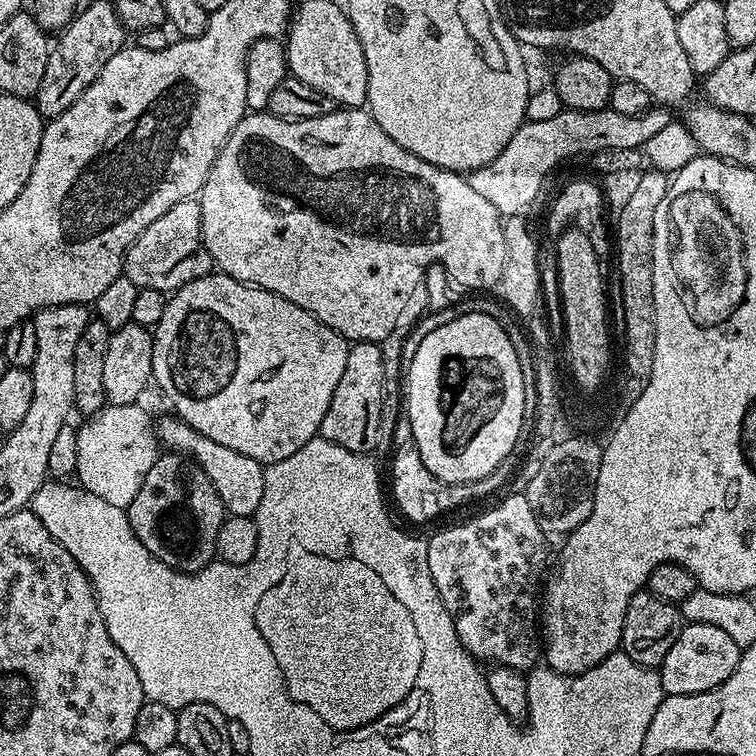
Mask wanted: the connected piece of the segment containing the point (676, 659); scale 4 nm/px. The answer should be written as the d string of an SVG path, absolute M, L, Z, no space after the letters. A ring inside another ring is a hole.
M685 623L684 628L678 634L674 646L670 646L670 654L660 663L660 681L665 693L670 696L685 696L686 694L702 694L714 690L738 666L742 650L725 634L718 630L718 626L706 626L705 624Z

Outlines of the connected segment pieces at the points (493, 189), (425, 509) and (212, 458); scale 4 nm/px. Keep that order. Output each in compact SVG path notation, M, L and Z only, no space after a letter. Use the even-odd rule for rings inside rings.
M609 106L593 112L565 110L557 114L555 118L545 118L543 122L526 122L517 130L514 138L510 138L510 142L504 147L502 154L498 154L498 158L494 158L494 162L486 162L486 166L467 173L466 179L470 182L470 186L474 186L476 193L482 194L482 198L486 198L486 202L490 202L490 206L494 206L494 210L499 212L501 217L518 216L527 213L526 210L535 202L536 195L539 194L540 187L544 184L544 179L563 160L568 160L571 156L580 156L583 152L585 154L606 152L609 148L619 152L627 148L643 149L644 144L650 142L650 138L654 138L654 134L658 134L658 130L663 130L669 124L668 112L667 107L652 106L648 111L640 113L639 116L631 116L630 114L618 114Z
M411 442L405 444L397 443L394 451L391 453L392 460L392 492L390 488L390 496L396 499L396 504L400 507L400 512L408 520L413 520L416 524L424 524L427 520L432 520L435 516L440 516L443 512L452 512L455 508L460 508L463 504L468 504L471 500L480 500L483 496L488 496L491 492L496 492L500 487L507 485L511 481L514 473L518 468L518 460L515 455L502 458L502 462L494 471L486 478L475 480L474 482L458 482L457 484L447 484L438 479L434 474L430 474L430 470L426 470L426 462L422 462L422 454L418 454L416 445Z
M167 415L157 422L156 428L154 424L155 439L161 445L164 443L167 451L187 456L199 464L206 478L214 482L214 490L218 490L218 498L222 498L222 506L228 516L255 517L258 502L262 502L265 465L259 464L254 458L246 458L246 454L238 454L238 450L230 450L230 446L218 446L218 442L198 434L179 416Z

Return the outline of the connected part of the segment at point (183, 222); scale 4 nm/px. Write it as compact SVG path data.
M189 198L170 206L170 210L166 210L166 214L162 214L162 218L150 222L150 226L146 226L146 230L142 230L142 234L138 234L136 241L129 246L128 253L124 255L123 275L128 276L130 282L136 288L149 288L165 294L175 292L177 288L182 287L186 282L190 282L201 275L203 268L200 267L206 264L206 256L202 251L200 238L201 230L202 218L200 217L199 199Z

